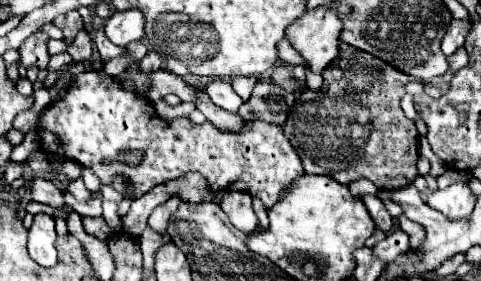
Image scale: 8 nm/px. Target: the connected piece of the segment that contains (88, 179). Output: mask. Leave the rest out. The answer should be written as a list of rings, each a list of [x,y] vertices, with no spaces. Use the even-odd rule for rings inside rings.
[[[79,165],[79,169],[83,171],[83,181],[85,181],[85,185],[87,185],[87,189],[91,191],[91,193],[96,194],[100,192],[100,180],[93,173],[93,169],[91,167],[83,167],[83,165]]]

